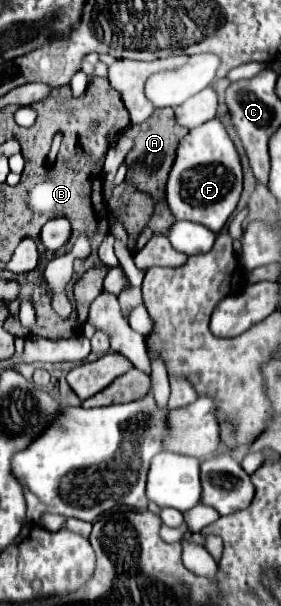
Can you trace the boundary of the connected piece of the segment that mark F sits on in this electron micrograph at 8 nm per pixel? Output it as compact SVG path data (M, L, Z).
M218 117L192 129L178 145L176 161L166 185L166 199L176 219L188 219L220 233L234 213L242 193L242 163L234 141Z

